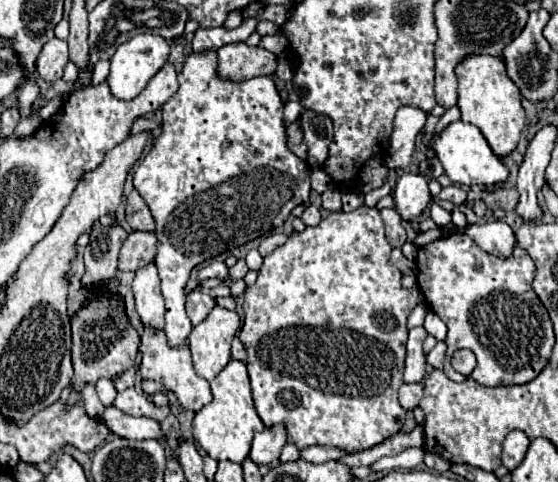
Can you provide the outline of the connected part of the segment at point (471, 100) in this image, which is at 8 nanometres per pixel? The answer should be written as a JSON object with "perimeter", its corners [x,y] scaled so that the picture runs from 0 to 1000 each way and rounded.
{"perimeter":[[[842,114],[821,139],[821,222],[828,230],[828,251],[853,259],[871,284],[878,309],[892,326],[914,322],[939,268],[939,226],[935,201],[925,176],[907,156],[907,135],[900,118],[878,114]]]}

